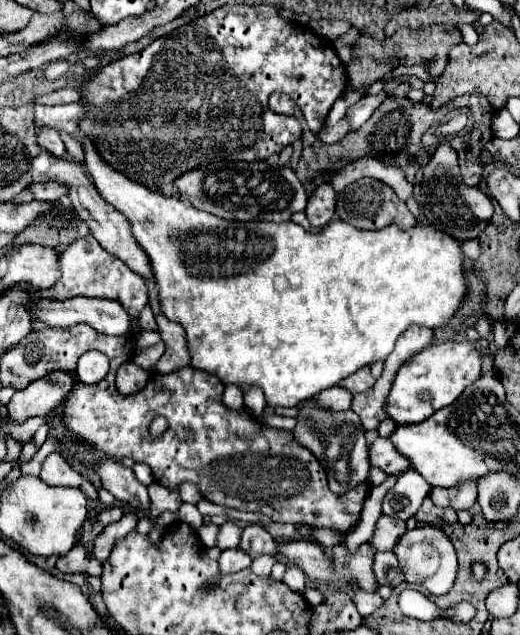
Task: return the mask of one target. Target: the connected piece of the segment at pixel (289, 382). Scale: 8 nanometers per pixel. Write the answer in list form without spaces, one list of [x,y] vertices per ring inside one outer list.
[[[77,136],[77,138],[83,142],[85,166],[91,172],[95,188],[107,202],[111,202],[129,220],[135,240],[149,256],[153,280],[159,290],[161,310],[169,320],[175,320],[185,328],[187,348],[191,354],[191,366],[203,368],[205,372],[211,372],[211,374],[217,374],[223,384],[235,384],[235,386],[241,386],[243,390],[247,390],[251,386],[261,388],[269,406],[297,406],[297,404],[309,400],[311,396],[317,396],[321,390],[339,384],[343,378],[357,372],[359,368],[387,358],[391,354],[391,350],[395,348],[399,334],[403,334],[407,330],[407,326],[411,326],[411,324],[421,324],[427,328],[443,326],[455,314],[455,310],[461,304],[463,294],[467,292],[467,286],[463,280],[463,270],[461,270],[463,252],[461,252],[459,242],[451,240],[449,236],[443,236],[443,232],[433,230],[431,226],[415,226],[415,228],[411,228],[411,232],[399,232],[395,226],[387,226],[383,230],[369,232],[369,230],[357,230],[357,228],[349,226],[347,222],[331,222],[321,232],[311,234],[293,222],[287,222],[287,224],[229,222],[229,220],[217,218],[213,214],[207,214],[203,210],[197,210],[181,198],[165,198],[163,194],[159,194],[143,184],[135,184],[133,180],[127,180],[127,176],[119,176],[119,172],[111,172],[107,168],[107,164],[103,164],[103,160],[99,160],[99,156],[95,156],[95,148],[91,148],[91,140],[87,136]]]

